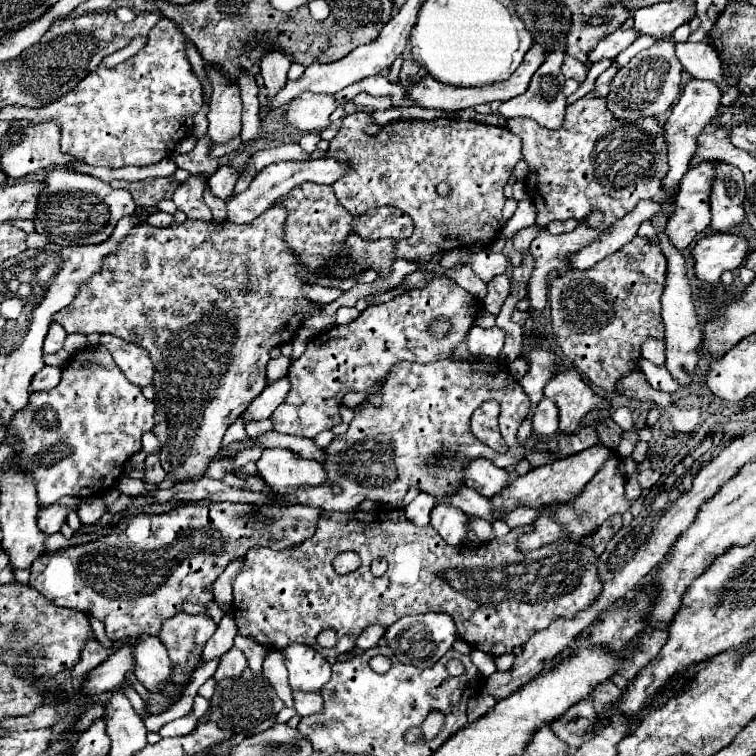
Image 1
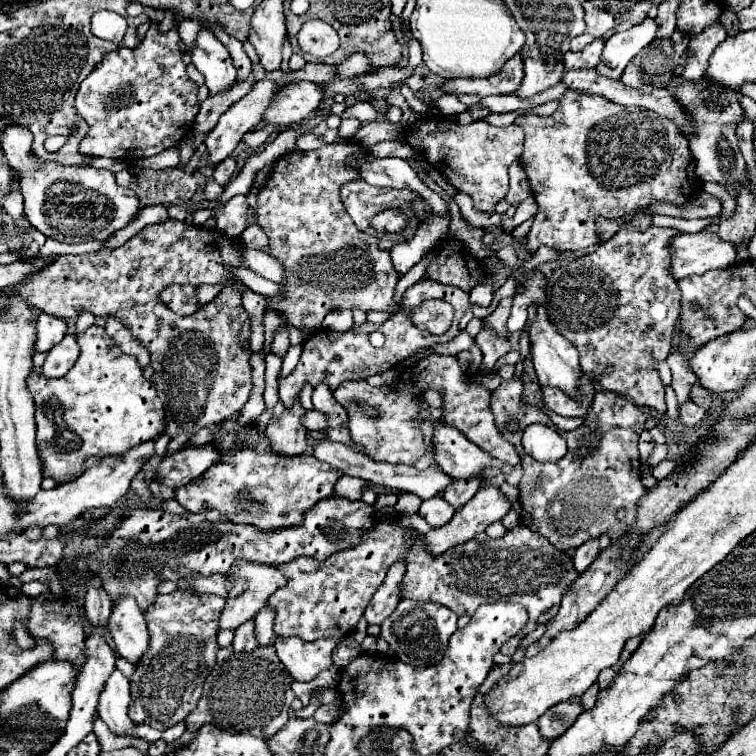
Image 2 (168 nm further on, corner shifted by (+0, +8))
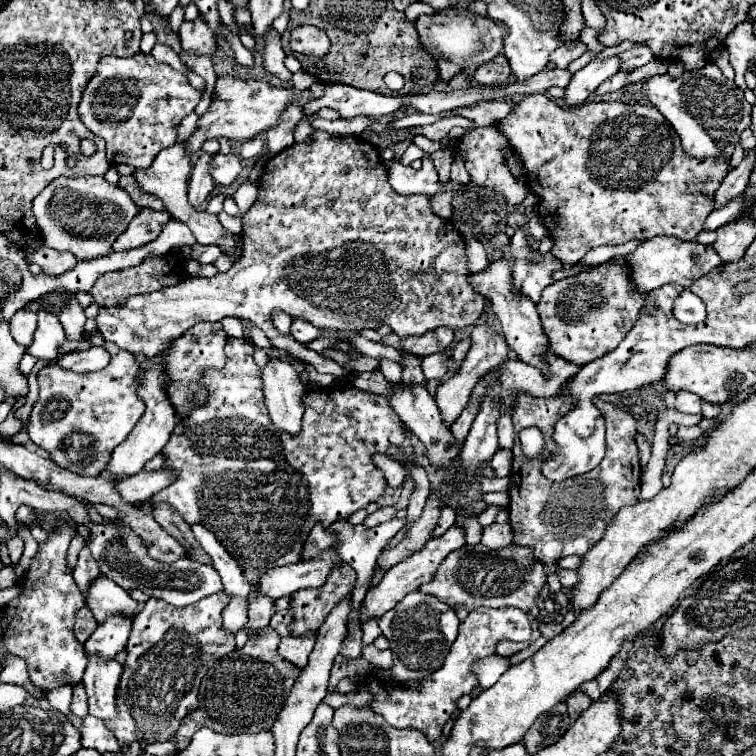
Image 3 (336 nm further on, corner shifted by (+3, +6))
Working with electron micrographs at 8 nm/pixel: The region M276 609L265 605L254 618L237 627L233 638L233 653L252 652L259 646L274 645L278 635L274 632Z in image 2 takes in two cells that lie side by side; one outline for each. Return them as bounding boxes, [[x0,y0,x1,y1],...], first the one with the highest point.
[[254,605,278,646],[232,618,259,653]]

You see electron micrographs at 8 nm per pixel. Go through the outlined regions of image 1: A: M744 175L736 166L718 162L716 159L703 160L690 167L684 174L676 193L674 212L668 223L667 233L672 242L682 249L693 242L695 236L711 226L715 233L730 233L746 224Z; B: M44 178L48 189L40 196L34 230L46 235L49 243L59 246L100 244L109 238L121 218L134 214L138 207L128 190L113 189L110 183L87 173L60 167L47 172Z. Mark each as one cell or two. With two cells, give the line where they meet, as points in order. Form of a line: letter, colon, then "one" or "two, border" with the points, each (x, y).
A: two, border (718, 162), (715, 166), (715, 179), (712, 182), (709, 194), (708, 225)
B: one

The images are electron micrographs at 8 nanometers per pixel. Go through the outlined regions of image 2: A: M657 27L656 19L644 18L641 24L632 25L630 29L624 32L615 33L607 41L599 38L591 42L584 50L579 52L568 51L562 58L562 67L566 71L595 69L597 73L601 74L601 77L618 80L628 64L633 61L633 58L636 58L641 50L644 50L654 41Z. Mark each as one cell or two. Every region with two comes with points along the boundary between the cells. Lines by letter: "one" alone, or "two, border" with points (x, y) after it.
A: two, border (606, 41), (601, 48), (600, 57), (594, 68)

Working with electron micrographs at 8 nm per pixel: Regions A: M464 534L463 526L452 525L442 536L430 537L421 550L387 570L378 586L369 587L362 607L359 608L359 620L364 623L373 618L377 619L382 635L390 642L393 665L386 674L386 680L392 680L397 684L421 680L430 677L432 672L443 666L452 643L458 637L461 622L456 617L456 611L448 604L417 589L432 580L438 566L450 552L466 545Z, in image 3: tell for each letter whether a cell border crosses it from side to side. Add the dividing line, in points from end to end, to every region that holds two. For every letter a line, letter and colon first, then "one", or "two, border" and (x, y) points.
A: two, border (416, 591), (410, 591), (377, 619)

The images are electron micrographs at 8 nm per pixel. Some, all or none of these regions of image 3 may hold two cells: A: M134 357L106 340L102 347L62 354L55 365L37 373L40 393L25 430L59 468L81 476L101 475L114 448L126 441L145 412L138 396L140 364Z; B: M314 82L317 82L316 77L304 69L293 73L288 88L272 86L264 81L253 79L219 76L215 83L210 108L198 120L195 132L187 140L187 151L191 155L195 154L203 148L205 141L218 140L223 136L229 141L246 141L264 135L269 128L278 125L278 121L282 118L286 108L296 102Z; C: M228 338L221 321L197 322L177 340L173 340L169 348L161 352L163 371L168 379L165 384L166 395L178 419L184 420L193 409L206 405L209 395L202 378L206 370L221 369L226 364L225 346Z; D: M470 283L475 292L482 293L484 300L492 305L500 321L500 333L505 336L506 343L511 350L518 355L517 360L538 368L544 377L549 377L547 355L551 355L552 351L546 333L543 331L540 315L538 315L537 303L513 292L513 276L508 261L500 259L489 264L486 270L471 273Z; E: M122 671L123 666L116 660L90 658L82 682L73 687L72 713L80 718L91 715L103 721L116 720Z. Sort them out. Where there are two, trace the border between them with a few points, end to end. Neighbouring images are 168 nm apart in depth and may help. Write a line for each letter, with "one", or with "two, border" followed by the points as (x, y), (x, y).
A: two, border (102, 347), (108, 353), (108, 362), (100, 370), (77, 372), (55, 365)
B: one
C: one
D: one
E: two, border (82, 681), (86, 698), (89, 714)

